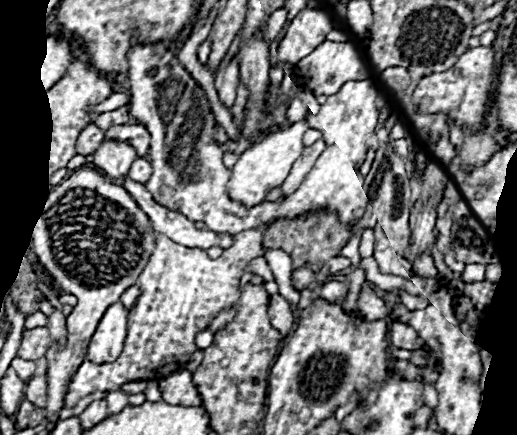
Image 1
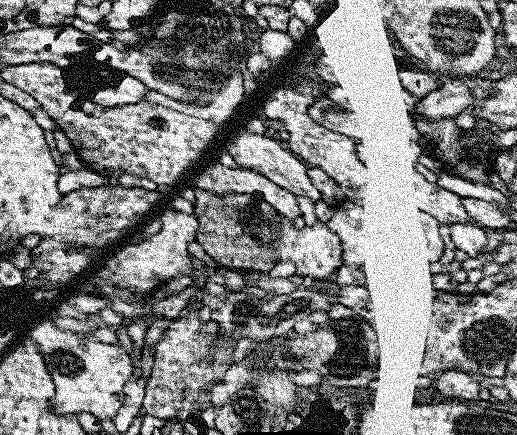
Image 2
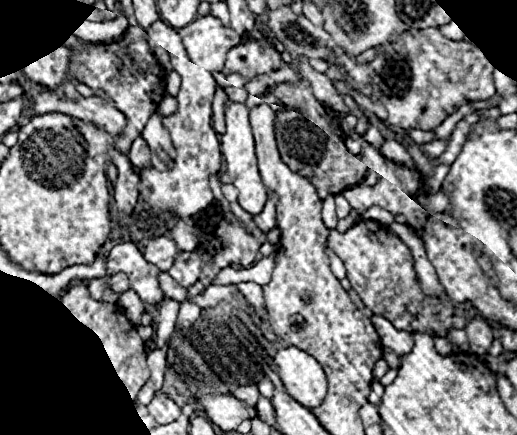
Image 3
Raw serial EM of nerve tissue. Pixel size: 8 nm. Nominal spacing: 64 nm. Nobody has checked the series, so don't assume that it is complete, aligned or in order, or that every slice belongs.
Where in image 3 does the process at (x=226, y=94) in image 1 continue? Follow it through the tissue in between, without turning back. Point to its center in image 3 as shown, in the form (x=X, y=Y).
(x=139, y=154)

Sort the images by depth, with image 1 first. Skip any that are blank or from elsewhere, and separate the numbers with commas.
1, 2, 3

